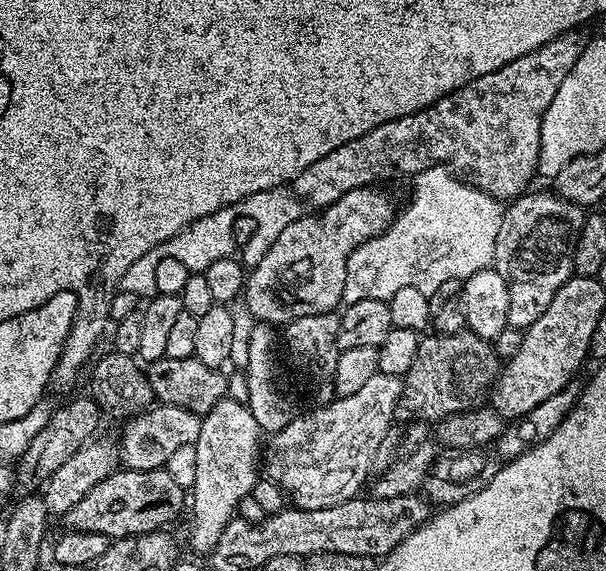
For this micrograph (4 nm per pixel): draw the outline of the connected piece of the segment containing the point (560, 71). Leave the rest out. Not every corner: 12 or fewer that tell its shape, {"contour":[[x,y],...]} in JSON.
{"contour":[[575,31],[346,142],[290,188],[447,166],[501,202],[540,167]]}

